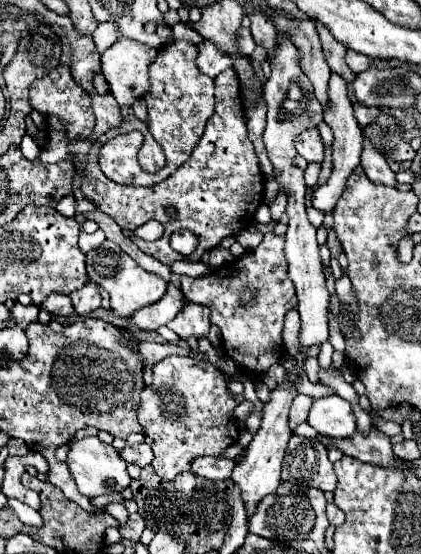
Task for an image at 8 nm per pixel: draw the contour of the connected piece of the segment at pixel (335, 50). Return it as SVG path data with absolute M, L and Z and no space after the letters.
M314 21L314 23L316 23L318 35L320 35L320 41L322 41L322 49L324 49L324 57L326 57L326 61L328 61L330 69L332 69L332 71L338 71L342 77L348 79L348 95L350 95L350 101L356 103L356 99L354 99L354 95L352 95L352 89L350 89L350 83L352 83L352 79L354 79L356 75L348 69L348 65L346 65L346 61L344 61L344 55L346 55L348 49L346 49L340 41L336 41L334 35L332 35L320 21Z

